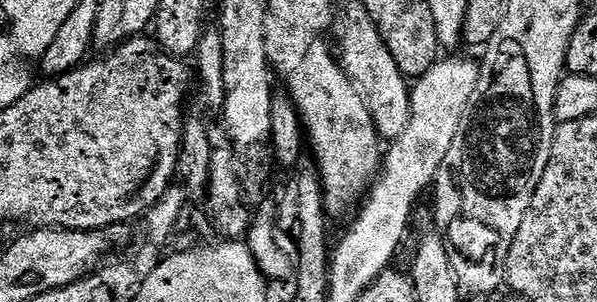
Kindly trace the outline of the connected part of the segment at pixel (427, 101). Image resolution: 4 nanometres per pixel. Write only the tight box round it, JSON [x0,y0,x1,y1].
[332,60,480,286]

